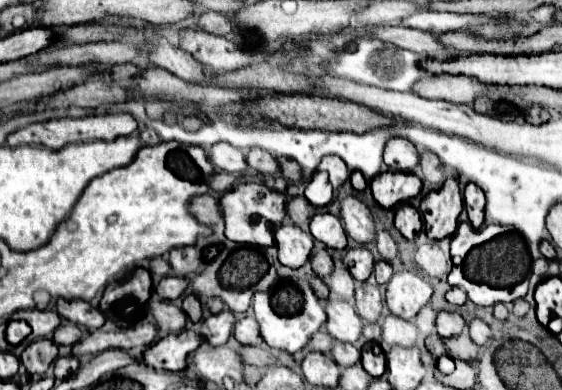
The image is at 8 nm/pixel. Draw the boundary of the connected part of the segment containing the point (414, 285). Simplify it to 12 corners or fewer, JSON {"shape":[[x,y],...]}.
{"shape":[[397,271],[385,301],[393,315],[413,319],[431,299],[431,285]]}

